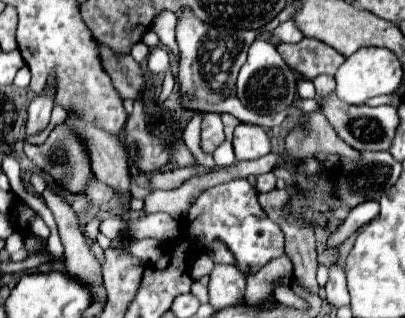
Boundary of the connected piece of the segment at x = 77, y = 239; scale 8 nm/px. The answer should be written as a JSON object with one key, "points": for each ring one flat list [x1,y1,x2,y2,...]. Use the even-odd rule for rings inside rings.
{"points":[[44,190,42,196,46,200,46,206,52,210,60,230,60,240,64,244,64,254,66,254,66,270,72,270,84,278,92,276,92,282,96,282,96,300,98,302,104,300,106,288,102,282,102,266,94,258,94,254,88,250,82,230,78,228,76,214,52,190]]}

